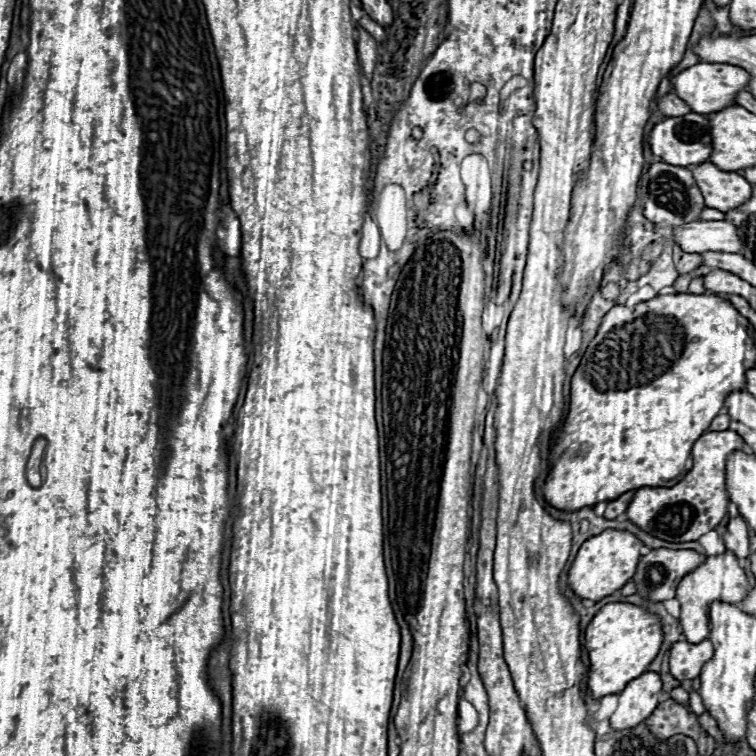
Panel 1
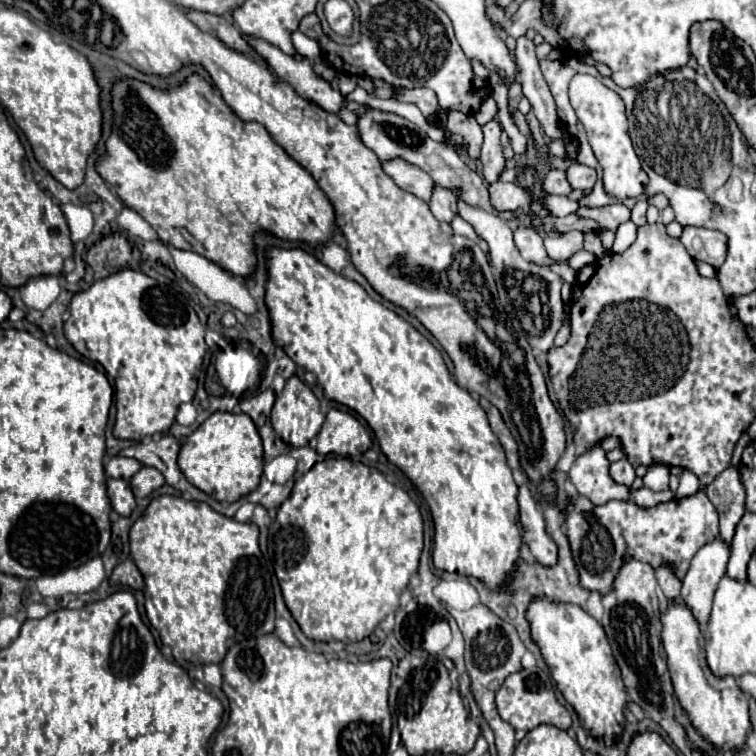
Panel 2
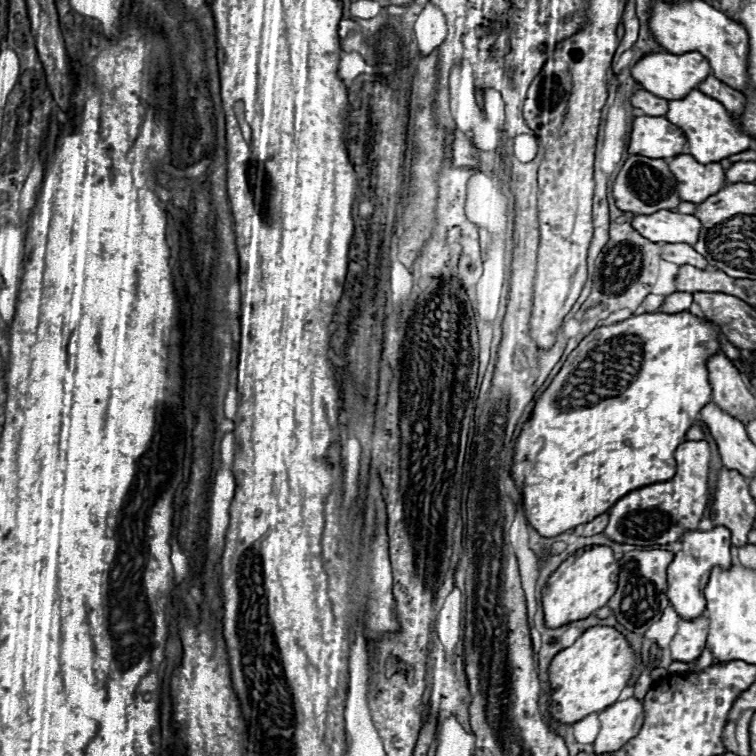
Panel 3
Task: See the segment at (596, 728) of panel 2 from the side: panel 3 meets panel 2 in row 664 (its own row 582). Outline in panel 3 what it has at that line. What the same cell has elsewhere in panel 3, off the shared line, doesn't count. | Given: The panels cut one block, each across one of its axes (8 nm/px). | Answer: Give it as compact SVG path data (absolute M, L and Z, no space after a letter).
M590 546L576 560L564 560L560 568L548 578L546 588L542 590L542 608L546 626L558 628L568 622L588 618L596 610L608 604L618 586L618 560L610 546Z

